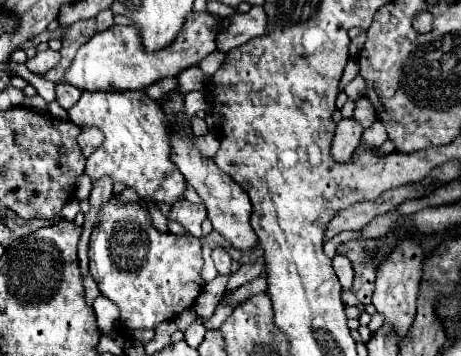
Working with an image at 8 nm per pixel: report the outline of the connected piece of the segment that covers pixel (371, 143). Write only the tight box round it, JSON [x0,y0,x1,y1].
[362,120,387,147]

